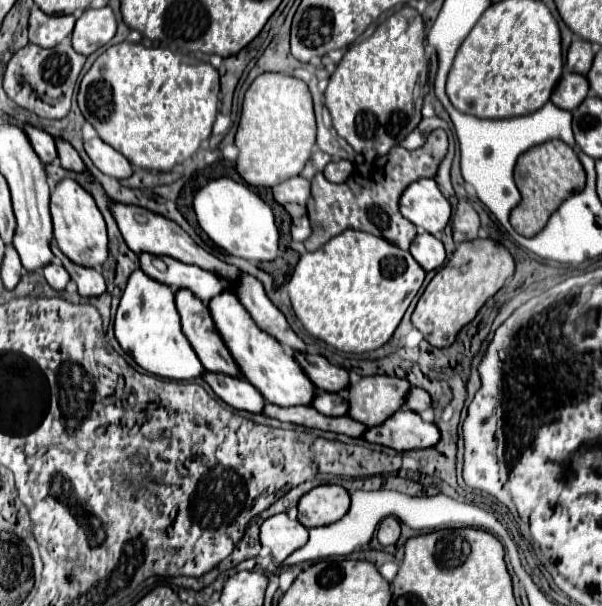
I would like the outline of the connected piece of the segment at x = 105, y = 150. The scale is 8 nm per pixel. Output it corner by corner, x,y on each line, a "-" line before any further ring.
101,138
85,140
85,152
103,174
115,178
129,178
133,174
133,166
129,164
129,160
125,160
121,152
105,144

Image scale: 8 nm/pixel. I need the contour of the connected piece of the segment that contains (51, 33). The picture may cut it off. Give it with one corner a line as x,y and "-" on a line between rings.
33,6
29,16
29,42
41,48
53,48
73,32
73,26
75,16
49,16

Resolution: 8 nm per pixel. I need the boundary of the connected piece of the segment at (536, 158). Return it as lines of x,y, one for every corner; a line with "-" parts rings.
549,140
519,156
515,166
515,184
521,192
521,202
511,210
509,222
517,234
529,238
543,230
549,216
559,208
565,198
583,190
585,170
571,146
561,140

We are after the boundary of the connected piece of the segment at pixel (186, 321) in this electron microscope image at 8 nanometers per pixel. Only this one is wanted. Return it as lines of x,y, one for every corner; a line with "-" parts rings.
185,288
177,290
175,304
181,314
183,334
187,336
189,344
193,346
193,350
195,350
197,358
201,360
201,364
205,366
205,370
223,372
229,376
241,376
229,350
221,342
219,332
215,330
209,308
199,298
189,294
189,290
185,290

